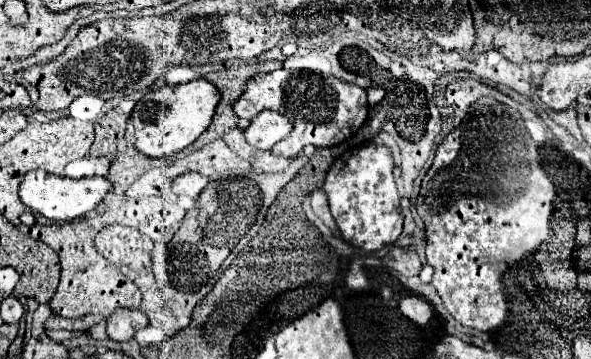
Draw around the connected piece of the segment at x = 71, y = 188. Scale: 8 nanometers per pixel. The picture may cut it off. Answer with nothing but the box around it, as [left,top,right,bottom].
[18,171,112,221]

